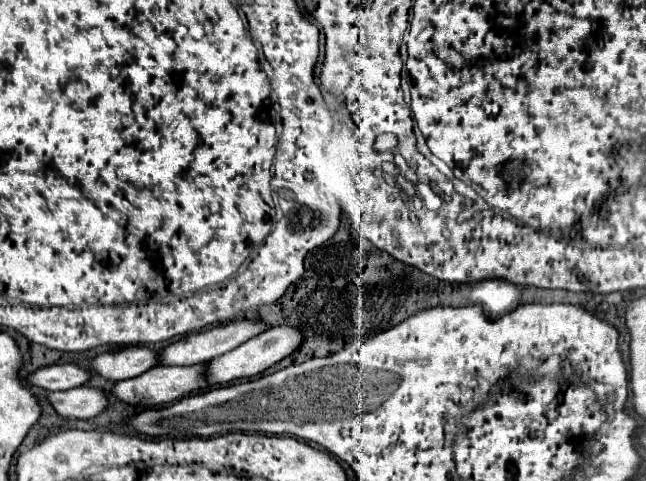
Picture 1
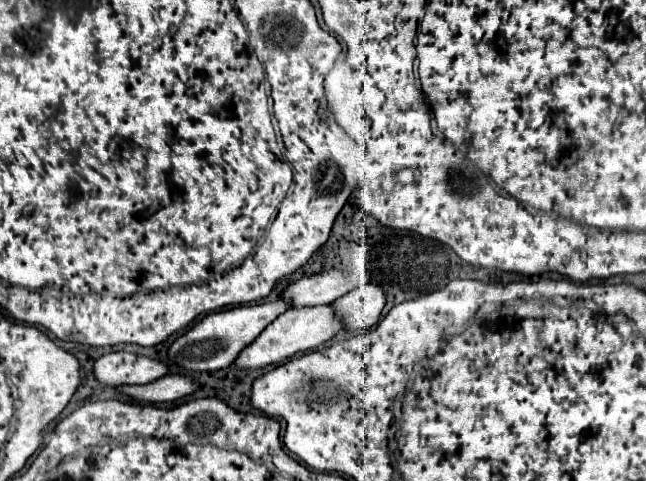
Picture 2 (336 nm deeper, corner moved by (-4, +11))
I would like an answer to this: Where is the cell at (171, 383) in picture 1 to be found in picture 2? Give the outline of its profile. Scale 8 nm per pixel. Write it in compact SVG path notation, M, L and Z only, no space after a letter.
M314 306L314 308L294 308L288 310L284 314L280 314L274 322L270 322L260 336L248 344L238 358L230 364L232 368L240 368L240 370L258 370L258 368L266 368L270 364L280 364L288 358L292 358L298 352L304 350L312 350L318 348L320 344L328 342L332 336L336 336L340 332L340 324L332 314L330 306Z

